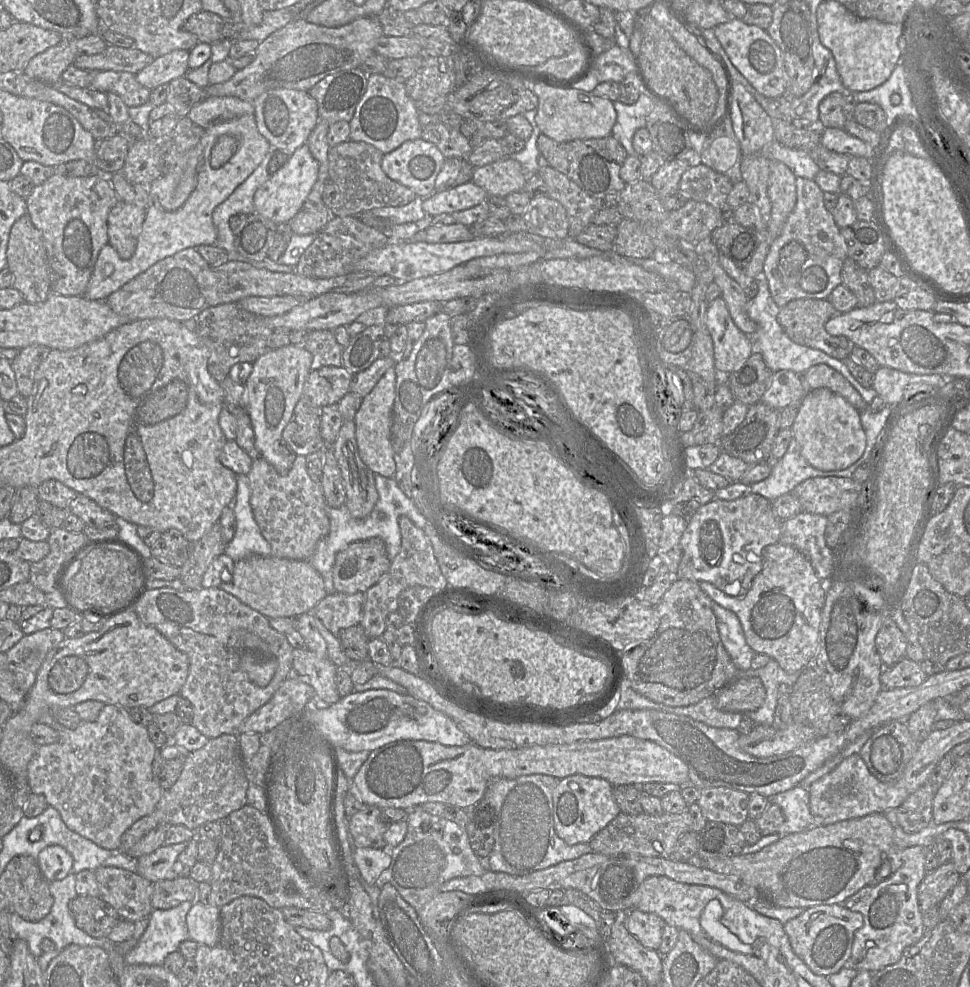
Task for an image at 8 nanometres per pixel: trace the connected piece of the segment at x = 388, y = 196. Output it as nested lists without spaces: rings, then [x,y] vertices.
[[[348,140],[328,150],[328,177],[334,182],[339,194],[329,207],[330,217],[351,217],[375,208],[398,207],[410,203],[415,193],[388,178],[381,168],[383,154],[365,142]]]

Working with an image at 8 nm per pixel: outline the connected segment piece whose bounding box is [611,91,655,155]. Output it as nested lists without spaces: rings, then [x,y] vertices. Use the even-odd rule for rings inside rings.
[[[643,91],[634,104],[626,105],[619,100],[613,101],[617,117],[611,135],[621,143],[627,155],[635,155],[633,136],[639,128],[646,127],[646,118],[654,103],[655,101]]]

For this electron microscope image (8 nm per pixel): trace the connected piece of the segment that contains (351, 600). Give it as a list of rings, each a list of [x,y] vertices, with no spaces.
[[[365,593],[327,594],[313,609],[312,613],[332,634],[360,624],[364,612]]]

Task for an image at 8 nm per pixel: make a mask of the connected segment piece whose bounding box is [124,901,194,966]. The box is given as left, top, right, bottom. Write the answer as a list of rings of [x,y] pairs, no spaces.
[[[185,901],[167,910],[153,909],[149,916],[149,925],[138,944],[124,958],[126,965],[145,964],[163,966],[166,956],[177,951],[180,943],[189,939],[186,916],[193,903]]]

